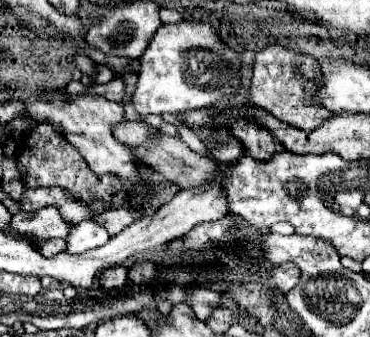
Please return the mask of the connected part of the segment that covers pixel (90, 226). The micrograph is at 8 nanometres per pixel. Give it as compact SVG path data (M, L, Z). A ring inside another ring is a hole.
M84 220L72 228L68 236L68 252L80 254L80 252L98 248L98 246L104 246L108 240L110 240L110 234L104 228L104 224Z

